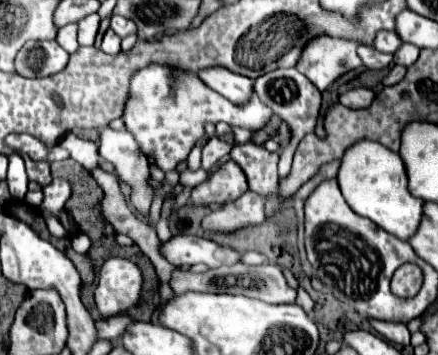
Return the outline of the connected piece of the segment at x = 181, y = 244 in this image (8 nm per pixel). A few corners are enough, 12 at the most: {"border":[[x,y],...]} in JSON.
{"border":[[177,235],[163,255],[177,267],[235,265],[241,253],[205,237]]}

